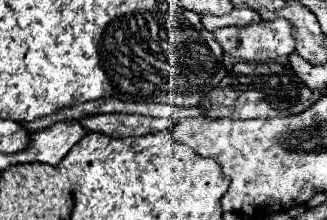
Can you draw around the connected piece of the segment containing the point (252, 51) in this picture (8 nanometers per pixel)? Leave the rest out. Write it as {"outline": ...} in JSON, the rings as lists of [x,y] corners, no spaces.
{"outline":[[[278,18],[274,22],[260,20],[248,26],[218,28],[214,38],[220,42],[226,54],[238,56],[248,62],[272,60],[278,56],[290,56],[296,50],[292,36],[294,28],[288,20]]]}

